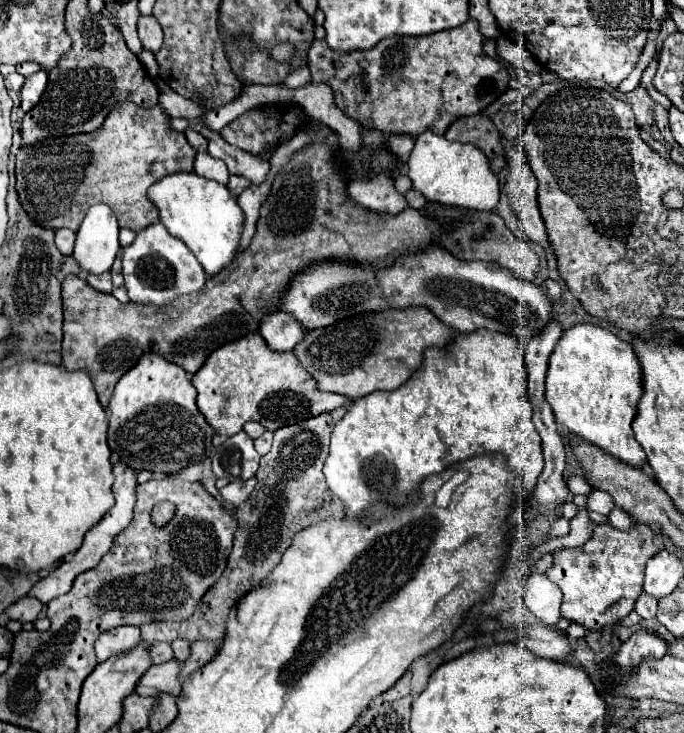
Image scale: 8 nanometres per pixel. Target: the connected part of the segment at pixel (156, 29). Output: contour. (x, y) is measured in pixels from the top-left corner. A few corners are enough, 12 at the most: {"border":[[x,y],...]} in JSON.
{"border":[[140,15],[142,47],[156,53],[162,45],[162,27],[152,15]]}

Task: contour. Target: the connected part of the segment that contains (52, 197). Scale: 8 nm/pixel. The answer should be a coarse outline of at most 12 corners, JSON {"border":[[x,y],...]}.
{"border":[[116,103],[94,133],[20,147],[30,219],[76,231],[94,203],[158,221],[152,183],[192,171],[170,117]]}

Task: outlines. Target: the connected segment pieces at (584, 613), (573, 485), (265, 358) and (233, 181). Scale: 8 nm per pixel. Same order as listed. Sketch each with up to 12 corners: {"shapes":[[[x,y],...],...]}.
{"shapes":[[[596,525],[552,551],[562,617],[622,621],[660,551],[648,525]],[[582,475],[568,479],[574,495],[590,495],[590,485]],[[260,333],[192,375],[220,435],[270,431],[342,407]],[[230,175],[228,189],[238,197],[250,181],[238,175]]]}

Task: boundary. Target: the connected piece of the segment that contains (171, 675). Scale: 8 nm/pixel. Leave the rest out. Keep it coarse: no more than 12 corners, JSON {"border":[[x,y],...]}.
{"border":[[178,661],[152,665],[136,693],[180,693]]}

